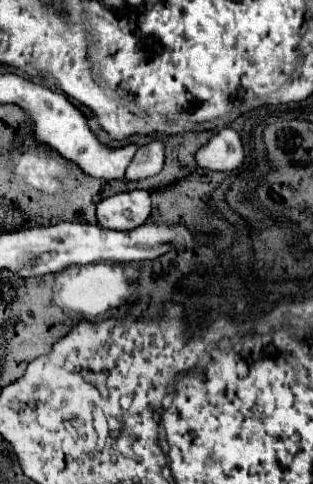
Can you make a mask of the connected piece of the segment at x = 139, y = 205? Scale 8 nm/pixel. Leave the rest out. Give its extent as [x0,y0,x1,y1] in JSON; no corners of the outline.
[98,189,150,231]

